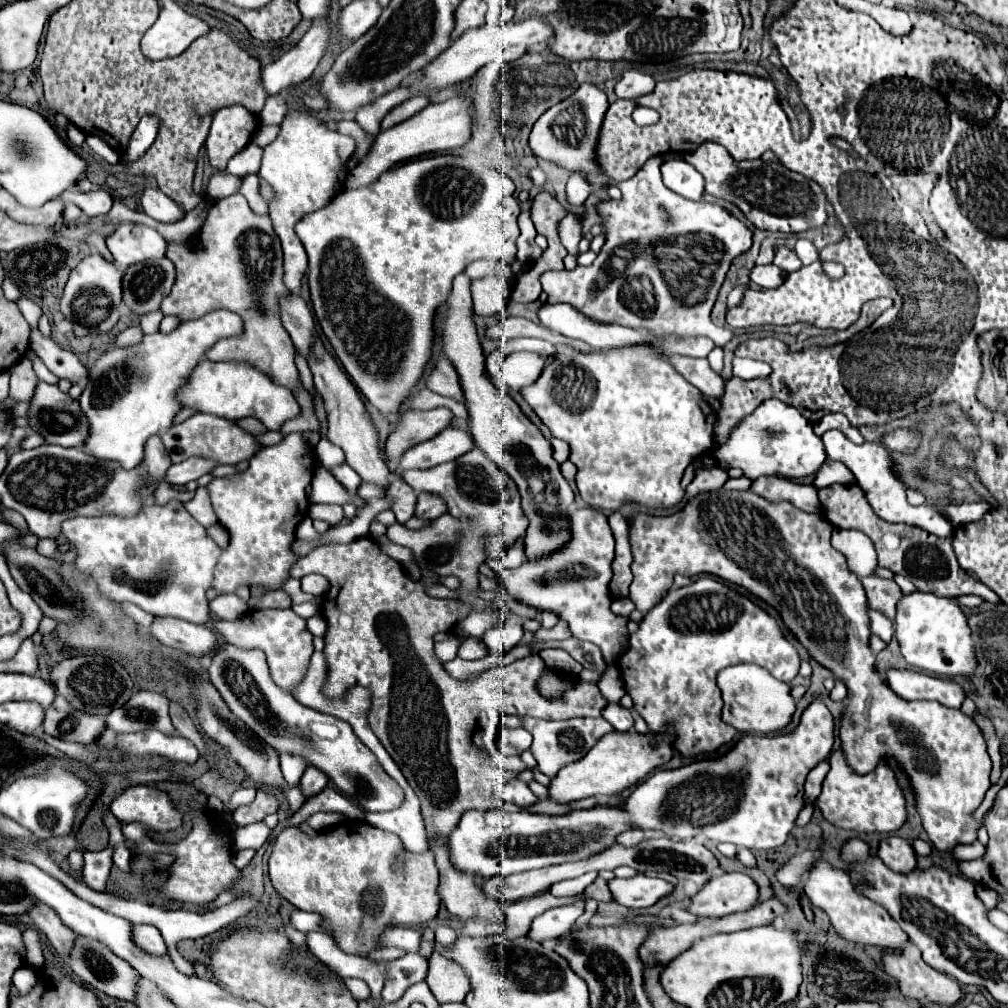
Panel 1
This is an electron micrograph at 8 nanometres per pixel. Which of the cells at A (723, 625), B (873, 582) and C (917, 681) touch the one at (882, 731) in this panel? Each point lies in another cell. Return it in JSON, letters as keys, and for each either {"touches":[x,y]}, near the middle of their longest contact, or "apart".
{"A":{"touches":[710,575]},"B":{"touches":[864,593]},"C":{"touches":[910,701]}}

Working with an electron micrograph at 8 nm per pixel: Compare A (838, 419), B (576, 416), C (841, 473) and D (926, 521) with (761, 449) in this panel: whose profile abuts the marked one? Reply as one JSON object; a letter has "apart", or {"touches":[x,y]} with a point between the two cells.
{"A":{"touches":[815,431]},"B":{"touches":[710,448]},"C":{"touches":[819,469]},"D":{"touches":[824,447]}}

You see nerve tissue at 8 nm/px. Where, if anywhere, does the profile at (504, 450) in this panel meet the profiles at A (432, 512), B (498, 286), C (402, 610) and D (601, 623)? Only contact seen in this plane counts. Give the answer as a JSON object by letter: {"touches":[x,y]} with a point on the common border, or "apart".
{"A":"apart","B":{"touches":[471,298]},"C":"apart","D":{"touches":[557,547]}}

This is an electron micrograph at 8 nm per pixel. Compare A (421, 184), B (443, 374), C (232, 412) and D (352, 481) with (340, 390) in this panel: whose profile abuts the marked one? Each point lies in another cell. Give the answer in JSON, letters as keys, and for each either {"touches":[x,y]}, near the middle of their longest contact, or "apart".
{"A":{"touches":[351,380]},"B":"apart","C":"apart","D":{"touches":[354,470]}}

